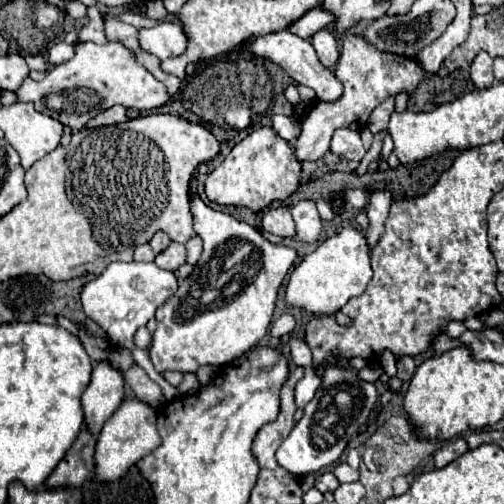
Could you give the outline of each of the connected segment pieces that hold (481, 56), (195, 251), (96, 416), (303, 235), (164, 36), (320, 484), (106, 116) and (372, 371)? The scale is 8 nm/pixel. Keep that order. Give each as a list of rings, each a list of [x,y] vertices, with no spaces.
[[[478,52],[478,56],[470,64],[470,78],[476,84],[476,88],[488,88],[492,84],[492,56],[488,52]]]
[[[194,236],[188,244],[186,244],[186,250],[188,250],[188,264],[196,264],[200,254],[202,254],[202,240],[198,236]]]
[[[100,362],[92,372],[92,380],[86,392],[82,394],[84,422],[92,436],[100,434],[104,422],[116,412],[122,398],[124,398],[122,374],[108,362]]]
[[[302,200],[290,208],[296,222],[296,238],[302,242],[316,242],[322,232],[322,220],[312,200]]]
[[[158,22],[152,28],[142,28],[138,32],[138,38],[140,46],[160,60],[166,60],[170,56],[180,56],[188,48],[188,36],[182,24]]]
[[[324,472],[324,474],[320,474],[316,478],[316,484],[314,486],[324,494],[324,492],[334,492],[340,486],[340,482],[336,480],[336,476],[332,472]]]
[[[112,106],[104,112],[100,112],[98,116],[94,116],[86,128],[98,128],[98,126],[110,126],[110,124],[120,124],[126,120],[126,108],[124,106]]]
[[[368,364],[364,370],[358,372],[358,376],[360,376],[362,380],[366,380],[366,382],[376,382],[382,372],[384,372],[384,370],[382,370],[380,364]]]

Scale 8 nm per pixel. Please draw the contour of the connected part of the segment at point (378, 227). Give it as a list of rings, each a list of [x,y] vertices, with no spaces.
[[[372,192],[370,194],[370,204],[366,208],[368,228],[364,230],[368,250],[372,250],[378,244],[378,240],[380,240],[380,236],[384,232],[384,220],[388,216],[390,204],[392,204],[392,194],[388,194],[388,192]]]

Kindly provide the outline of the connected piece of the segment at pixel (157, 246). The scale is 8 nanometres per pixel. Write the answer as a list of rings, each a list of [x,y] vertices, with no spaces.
[[[156,232],[156,234],[154,234],[154,238],[150,240],[150,246],[152,246],[154,254],[160,254],[162,250],[166,250],[166,248],[168,248],[168,244],[170,244],[170,238],[168,238],[168,234],[166,234],[166,232]]]

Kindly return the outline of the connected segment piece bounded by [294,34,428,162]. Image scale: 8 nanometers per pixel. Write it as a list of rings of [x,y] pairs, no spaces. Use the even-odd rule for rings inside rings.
[[[344,34],[344,48],[340,52],[340,60],[336,64],[336,78],[344,84],[344,94],[338,102],[316,102],[312,110],[302,118],[302,134],[296,140],[294,154],[302,162],[306,160],[318,160],[324,156],[324,152],[330,148],[332,132],[336,128],[352,128],[362,130],[370,118],[370,112],[382,104],[388,96],[396,96],[400,92],[414,94],[416,86],[422,82],[428,72],[420,68],[420,64],[412,58],[378,52],[374,46],[366,44],[362,36]]]

